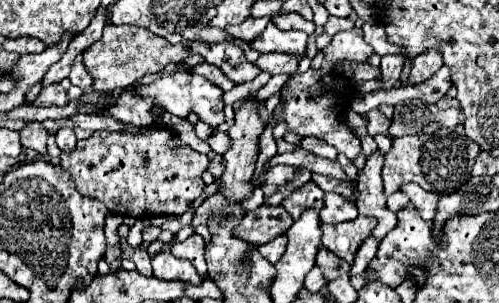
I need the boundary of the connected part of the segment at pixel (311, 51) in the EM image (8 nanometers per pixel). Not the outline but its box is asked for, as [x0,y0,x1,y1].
[305,26,323,60]

